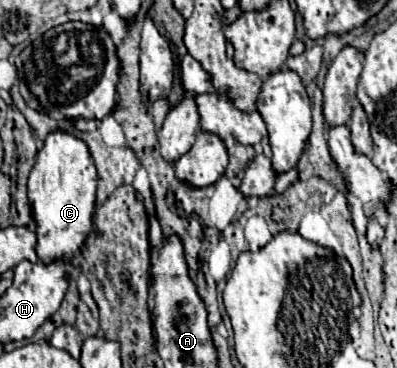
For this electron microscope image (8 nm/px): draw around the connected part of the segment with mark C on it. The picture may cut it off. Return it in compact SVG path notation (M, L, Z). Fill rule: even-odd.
M63 128L51 130L43 142L43 148L35 156L27 182L27 196L37 226L37 256L41 262L57 258L71 260L75 250L83 246L93 224L95 190L97 170L87 144Z

